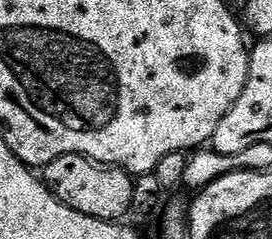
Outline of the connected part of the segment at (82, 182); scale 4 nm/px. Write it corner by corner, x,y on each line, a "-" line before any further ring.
64,155
55,157
43,169
43,182
47,190
54,195
67,209
83,213
87,217
102,219
108,223
124,220
133,206
131,189
134,176
122,167
112,167
106,163
96,163
86,155

